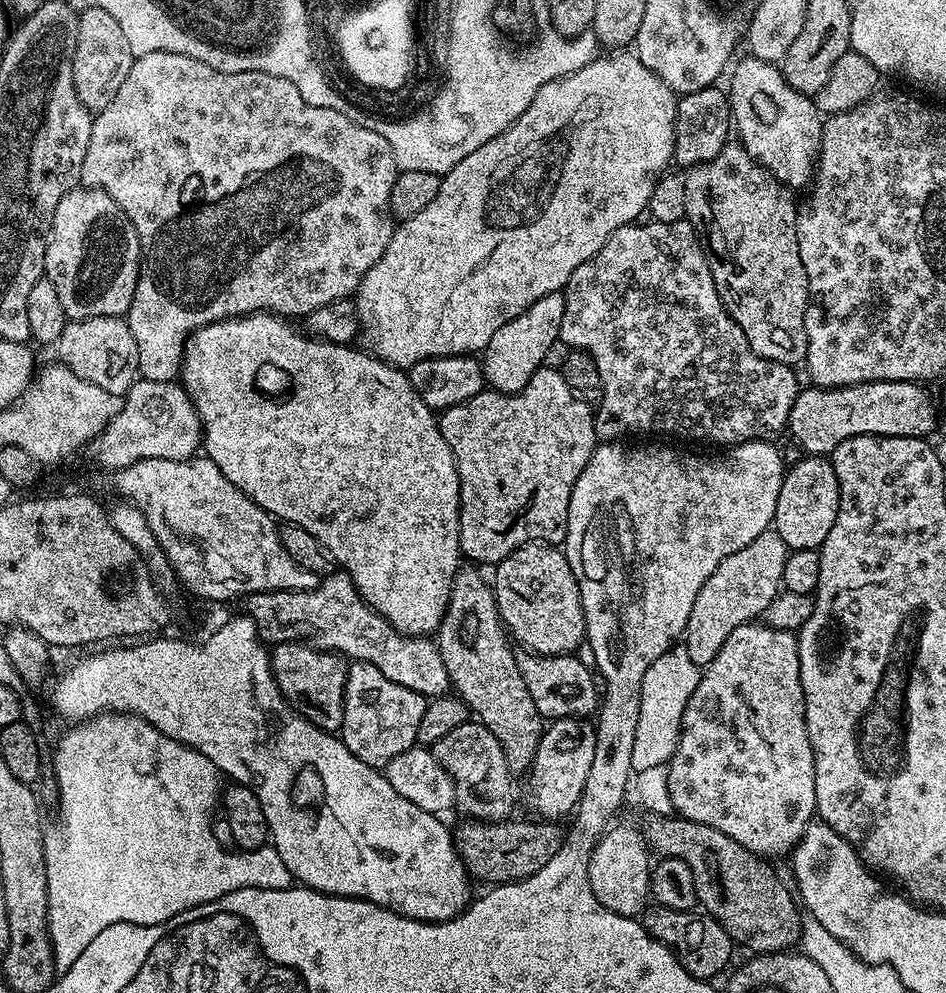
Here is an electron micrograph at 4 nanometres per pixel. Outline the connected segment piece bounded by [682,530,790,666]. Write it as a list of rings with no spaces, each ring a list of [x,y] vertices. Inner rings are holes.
[[[769,530],[758,534],[750,546],[742,546],[738,554],[727,556],[718,570],[706,578],[706,586],[702,586],[698,598],[694,598],[694,610],[690,610],[690,622],[682,637],[682,647],[697,666],[707,666],[738,626],[763,617],[766,606],[770,606],[782,590],[789,551],[778,533]]]

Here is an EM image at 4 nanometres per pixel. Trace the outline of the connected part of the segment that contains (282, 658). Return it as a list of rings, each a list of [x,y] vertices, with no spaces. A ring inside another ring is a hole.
[[[291,640],[285,644],[275,645],[271,649],[272,672],[276,676],[278,690],[284,695],[284,701],[289,704],[296,715],[306,718],[315,728],[333,734],[339,733],[344,713],[344,687],[349,661],[338,652],[323,652],[312,647],[311,643]]]

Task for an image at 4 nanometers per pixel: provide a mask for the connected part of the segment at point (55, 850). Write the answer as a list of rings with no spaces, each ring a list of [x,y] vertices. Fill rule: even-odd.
[[[109,712],[93,716],[83,722],[77,723],[60,741],[56,744],[56,753],[52,756],[52,772],[56,775],[56,788],[60,791],[60,840],[64,844],[45,843],[44,846],[44,865],[46,866],[46,886],[48,887],[48,933],[52,939],[52,953],[54,954],[54,962],[56,963],[57,973],[65,972],[70,966],[74,966],[74,962],[78,962],[82,950],[86,950],[86,946],[90,946],[90,942],[94,942],[94,938],[98,938],[98,934],[102,934],[102,930],[106,930],[106,926],[114,926],[115,924],[161,924],[170,918],[174,918],[178,914],[182,914],[187,908],[194,906],[202,906],[206,902],[214,902],[214,898],[222,898],[222,894],[230,894],[239,888],[286,888],[293,883],[290,870],[286,870],[286,866],[282,862],[282,858],[278,858],[278,850],[271,846],[265,846],[254,850],[253,852],[242,852],[239,850],[229,850],[218,844],[214,834],[211,832],[212,820],[208,816],[208,808],[217,807],[218,797],[222,792],[222,774],[214,766],[214,762],[210,762],[210,758],[206,758],[203,754],[196,751],[195,748],[187,748],[185,744],[178,743],[168,736],[161,736],[158,729],[147,724],[140,716],[129,716],[122,712]]]

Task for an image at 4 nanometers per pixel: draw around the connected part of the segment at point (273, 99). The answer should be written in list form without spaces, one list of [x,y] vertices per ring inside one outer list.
[[[151,52],[135,57],[130,74],[126,74],[110,106],[95,113],[90,146],[86,146],[86,158],[82,161],[80,184],[85,188],[100,188],[110,194],[110,198],[114,198],[114,202],[118,202],[120,209],[130,218],[138,234],[140,273],[126,319],[138,346],[139,375],[154,382],[176,380],[184,358],[184,343],[189,336],[219,320],[235,320],[237,316],[249,316],[251,312],[271,312],[281,318],[303,318],[318,310],[318,306],[349,299],[366,270],[382,258],[392,237],[394,217],[390,190],[394,190],[397,175],[390,143],[382,138],[382,134],[356,124],[346,118],[346,114],[338,114],[338,110],[310,106],[306,98],[302,98],[298,86],[294,86],[294,82],[286,82],[286,78],[265,72],[230,74],[214,70],[214,66],[198,62],[198,58],[173,52]]]

